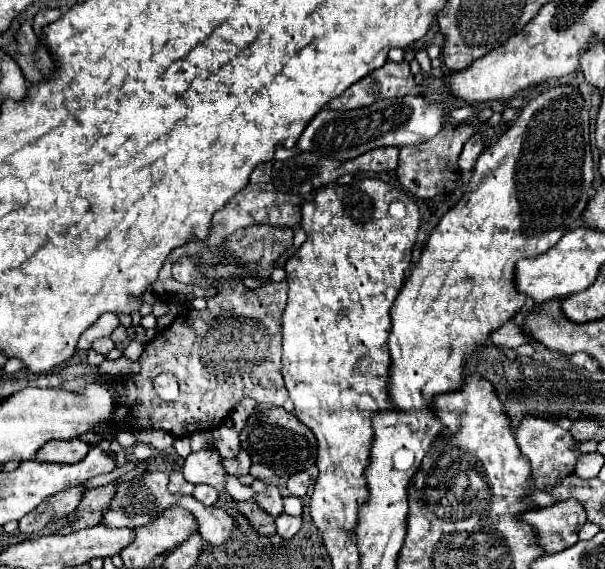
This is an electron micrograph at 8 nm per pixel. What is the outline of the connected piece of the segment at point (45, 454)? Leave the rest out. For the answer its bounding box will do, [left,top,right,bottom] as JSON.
[37,442,89,464]

